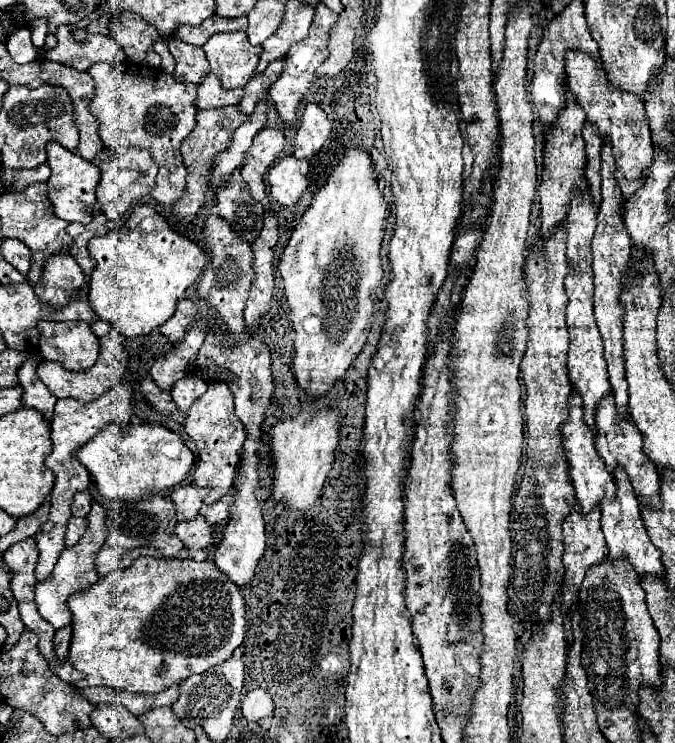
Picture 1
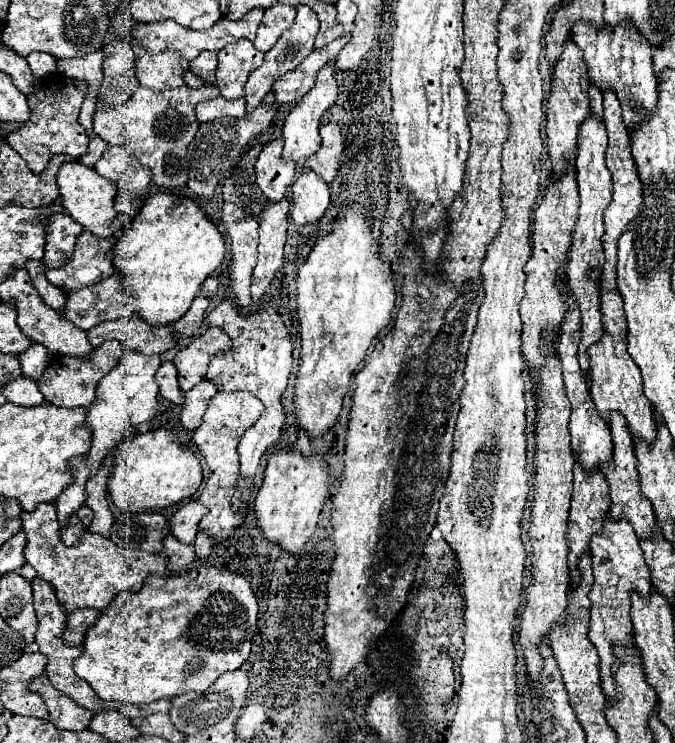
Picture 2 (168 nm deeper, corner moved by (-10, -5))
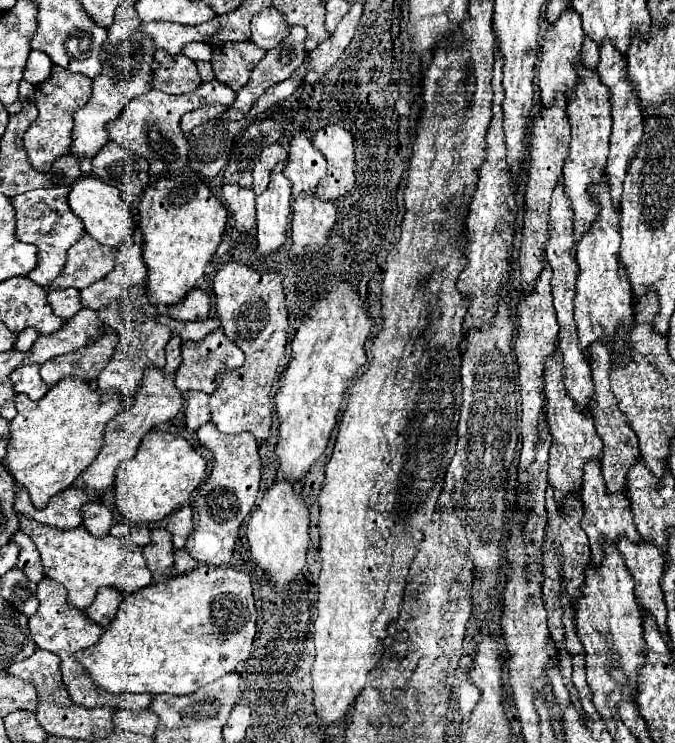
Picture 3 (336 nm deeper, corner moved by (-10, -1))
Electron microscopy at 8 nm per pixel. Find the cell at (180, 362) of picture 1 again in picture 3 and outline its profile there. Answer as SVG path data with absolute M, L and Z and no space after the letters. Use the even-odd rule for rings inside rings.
M215 329L211 335L207 335L205 339L201 341L185 341L183 343L183 363L179 365L177 369L177 379L175 379L175 385L187 393L191 389L199 389L199 391L205 391L205 393L213 393L217 389L217 383L215 379L241 367L245 361L245 355L243 351L229 341L229 337L223 333L223 329Z

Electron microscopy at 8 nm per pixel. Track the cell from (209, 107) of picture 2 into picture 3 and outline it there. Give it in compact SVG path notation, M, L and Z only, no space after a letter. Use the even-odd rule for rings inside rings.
M213 105L213 107L201 107L201 109L195 109L195 111L185 113L185 115L181 117L181 129L183 129L183 133L189 135L193 127L203 125L205 121L209 121L209 119L217 117L219 113L223 113L225 109L227 109L227 107L223 107L223 105Z

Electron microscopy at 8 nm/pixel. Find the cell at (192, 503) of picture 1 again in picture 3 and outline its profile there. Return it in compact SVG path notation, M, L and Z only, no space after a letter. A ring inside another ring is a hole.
M181 507L179 511L175 511L175 513L169 517L167 531L171 533L173 551L183 549L187 537L191 535L191 529L193 529L193 509L191 509L191 507Z

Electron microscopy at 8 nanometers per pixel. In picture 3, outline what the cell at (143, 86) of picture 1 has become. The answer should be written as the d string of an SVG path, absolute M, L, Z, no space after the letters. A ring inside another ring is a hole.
M217 79L211 83L201 83L199 89L187 95L167 95L163 91L151 89L147 95L135 97L121 115L107 125L109 139L119 143L121 147L133 151L139 157L149 161L149 175L151 177L171 177L187 163L189 143L187 137L181 133L179 119L183 113L205 107L205 105L231 105L235 101L235 93L229 85L219 83Z

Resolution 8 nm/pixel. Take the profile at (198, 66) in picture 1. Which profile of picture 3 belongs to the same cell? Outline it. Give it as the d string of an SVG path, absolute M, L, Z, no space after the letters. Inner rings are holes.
M187 43L181 53L193 61L211 61L211 47L207 43Z

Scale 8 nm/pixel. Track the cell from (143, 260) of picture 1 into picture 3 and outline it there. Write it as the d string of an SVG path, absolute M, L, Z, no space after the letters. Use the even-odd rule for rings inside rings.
M165 177L153 181L143 195L143 201L139 205L139 225L143 233L143 259L147 263L149 275L149 301L153 305L173 305L179 303L189 289L195 287L197 279L205 273L207 263L215 255L221 237L225 233L227 225L227 211L221 205L221 201L211 193L209 185L199 177Z

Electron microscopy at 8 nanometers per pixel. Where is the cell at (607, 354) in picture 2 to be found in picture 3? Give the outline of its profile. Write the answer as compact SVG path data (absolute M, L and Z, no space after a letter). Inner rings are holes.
M603 177L601 181L597 181L595 185L589 185L589 195L599 201L599 217L591 223L589 231L579 239L577 243L577 263L581 267L579 279L577 279L577 297L575 297L575 323L577 323L577 331L579 331L579 347L583 349L583 353L587 355L587 347L597 341L599 337L605 339L605 343L611 347L613 345L613 335L617 325L631 325L631 313L633 313L633 293L631 293L631 283L627 277L625 267L619 261L619 209L613 205L611 195L609 195L609 187L607 187L607 179Z

